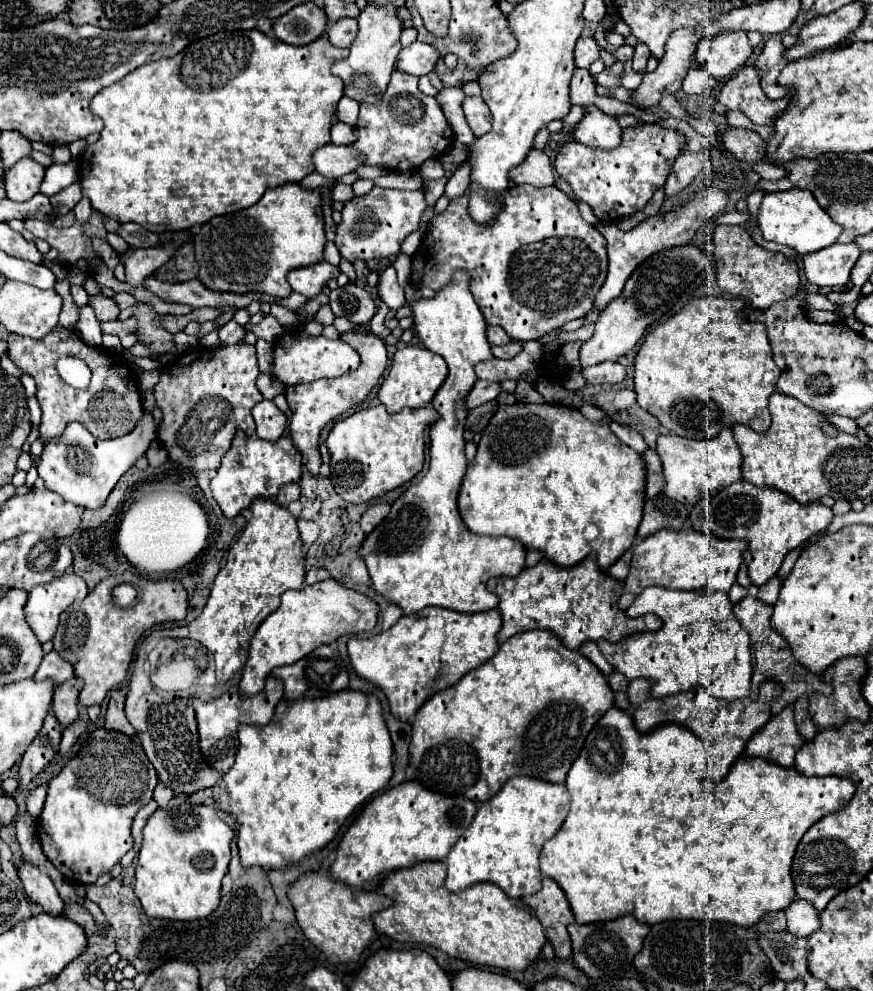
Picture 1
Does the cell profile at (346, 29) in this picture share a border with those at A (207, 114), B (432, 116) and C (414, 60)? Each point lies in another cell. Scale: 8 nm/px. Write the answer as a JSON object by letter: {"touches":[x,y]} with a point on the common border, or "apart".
{"A":{"touches":[333,44]},"B":"apart","C":"apart"}

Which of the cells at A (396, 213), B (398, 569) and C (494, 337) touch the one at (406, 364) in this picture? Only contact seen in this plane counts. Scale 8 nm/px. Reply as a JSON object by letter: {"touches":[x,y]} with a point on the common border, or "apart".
{"A":"apart","B":{"touches":[446,366]},"C":"apart"}

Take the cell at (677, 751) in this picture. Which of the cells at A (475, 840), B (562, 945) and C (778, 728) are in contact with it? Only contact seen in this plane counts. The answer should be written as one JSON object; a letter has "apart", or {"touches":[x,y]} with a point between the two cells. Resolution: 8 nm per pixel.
{"A":{"touches":[556,831]},"B":{"touches":[564,894]},"C":{"touches":[768,760]}}

